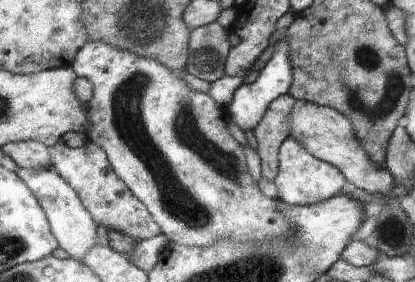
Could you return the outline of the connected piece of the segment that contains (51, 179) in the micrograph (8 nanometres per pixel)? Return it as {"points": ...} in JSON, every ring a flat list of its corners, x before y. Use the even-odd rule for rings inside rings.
{"points":[[20,169,17,170,17,174,24,179,29,190,32,190,39,199,51,223,52,233,56,235,57,242,60,242,60,247,71,256,71,259,80,261,96,244,98,224,93,220,91,213,81,202,75,190,59,173,51,169]]}

